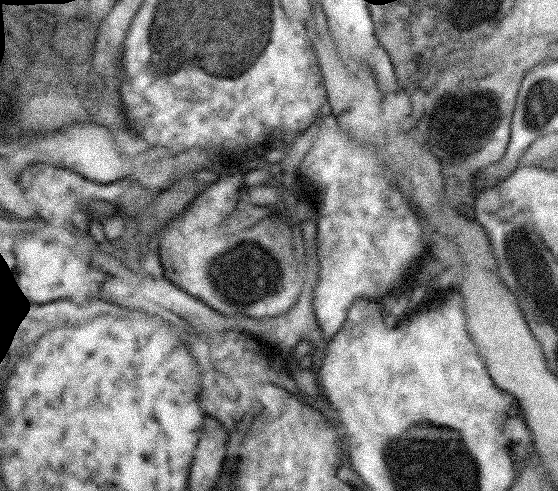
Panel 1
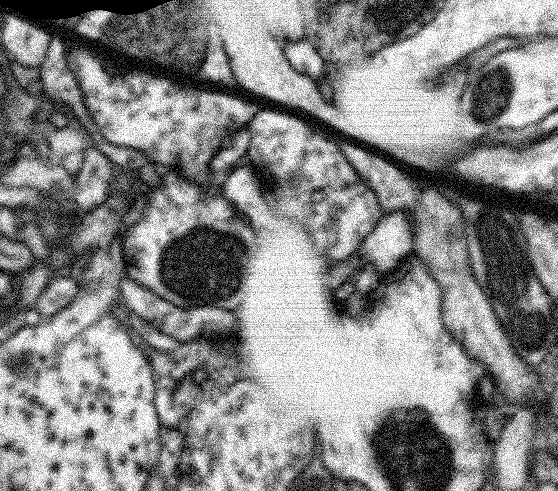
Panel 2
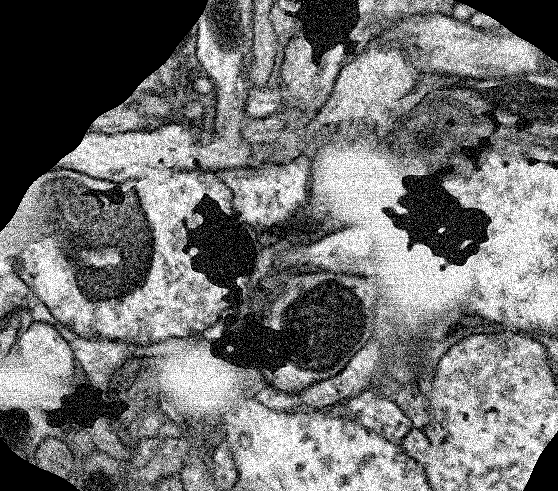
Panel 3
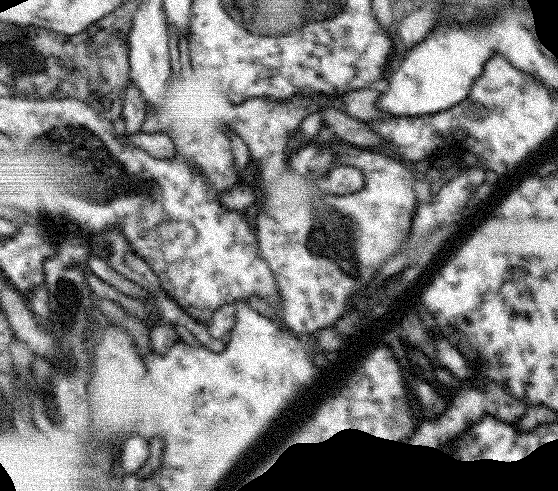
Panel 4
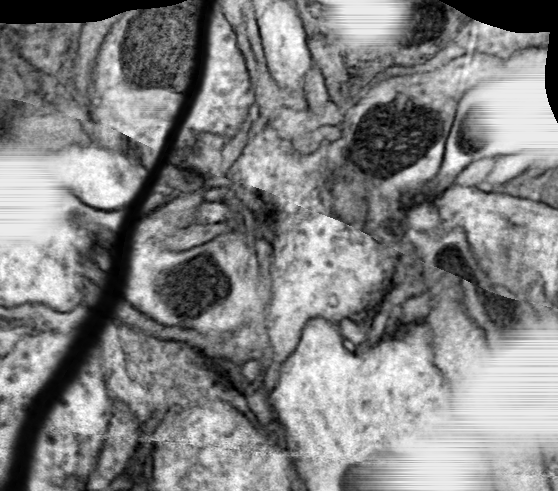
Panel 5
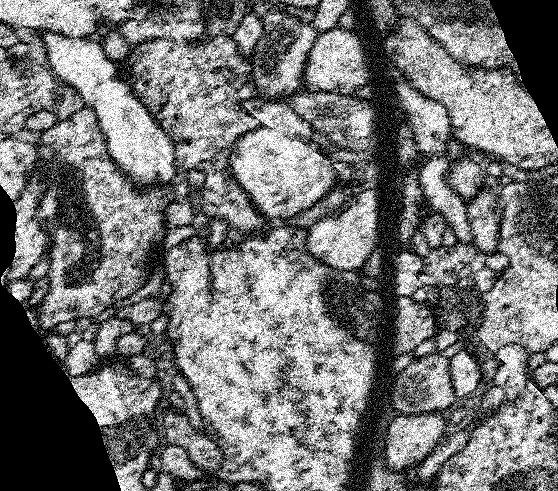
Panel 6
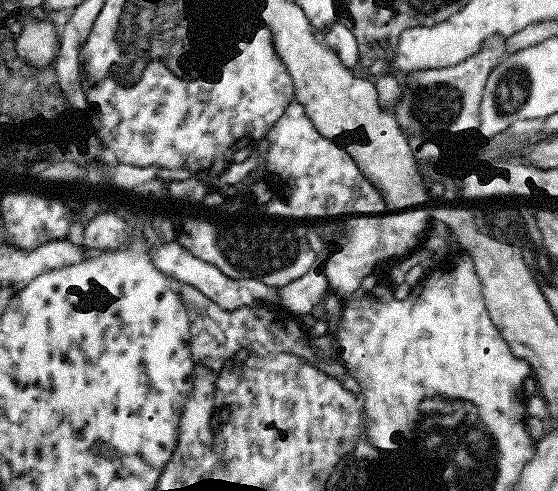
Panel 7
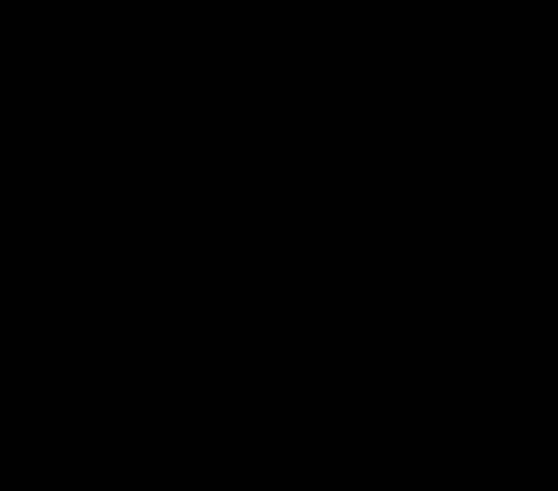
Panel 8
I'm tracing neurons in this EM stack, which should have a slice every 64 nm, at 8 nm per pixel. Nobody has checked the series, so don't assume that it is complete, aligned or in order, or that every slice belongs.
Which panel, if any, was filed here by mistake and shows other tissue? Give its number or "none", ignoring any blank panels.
6

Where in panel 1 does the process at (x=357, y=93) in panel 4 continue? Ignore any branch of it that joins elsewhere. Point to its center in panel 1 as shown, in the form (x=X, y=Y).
(x=152, y=169)

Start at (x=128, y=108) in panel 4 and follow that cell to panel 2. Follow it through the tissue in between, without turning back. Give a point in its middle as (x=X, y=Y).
(x=301, y=54)

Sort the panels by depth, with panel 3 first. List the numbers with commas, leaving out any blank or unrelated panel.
3, 2, 7, 1, 5, 4

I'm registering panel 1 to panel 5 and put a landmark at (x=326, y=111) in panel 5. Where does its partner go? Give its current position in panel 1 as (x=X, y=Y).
(x=399, y=101)

